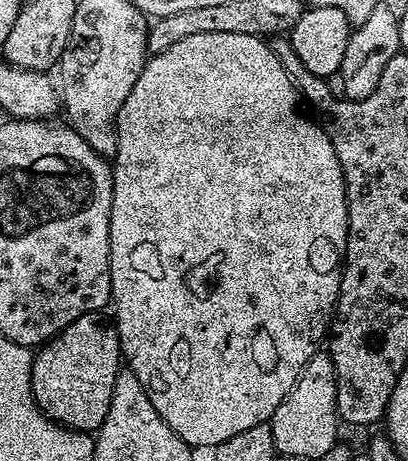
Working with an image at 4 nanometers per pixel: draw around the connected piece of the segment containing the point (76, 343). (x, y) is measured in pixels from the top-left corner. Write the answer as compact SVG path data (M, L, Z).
M93 311L84 317L76 317L72 325L68 325L55 335L35 354L32 365L32 393L38 402L42 414L70 428L71 431L83 433L97 432L108 413L108 405L112 401L112 385L116 385L116 377L123 366L122 346L118 340L118 328L105 314Z

